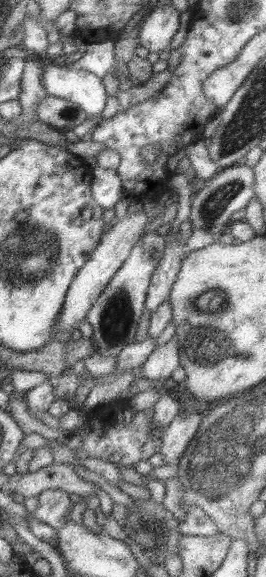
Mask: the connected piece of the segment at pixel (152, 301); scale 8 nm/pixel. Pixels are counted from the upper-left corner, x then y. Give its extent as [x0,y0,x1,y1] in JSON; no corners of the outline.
[143,243,186,315]

